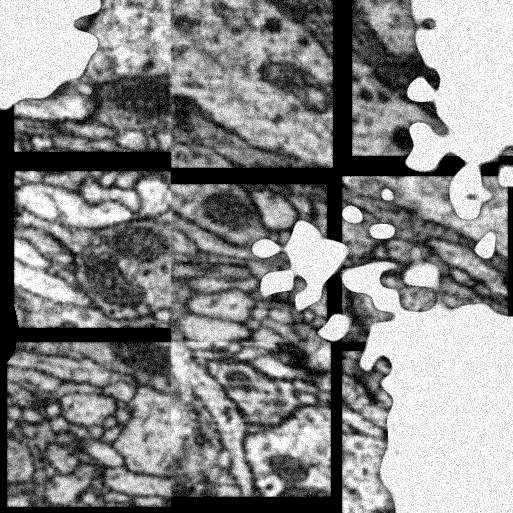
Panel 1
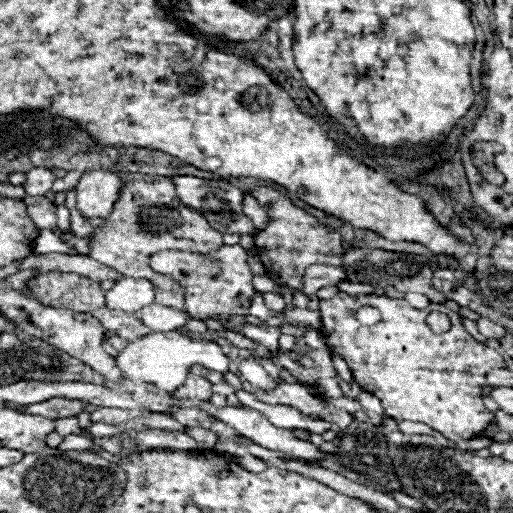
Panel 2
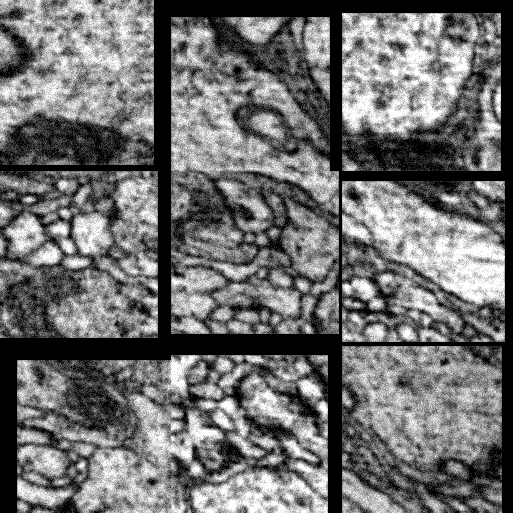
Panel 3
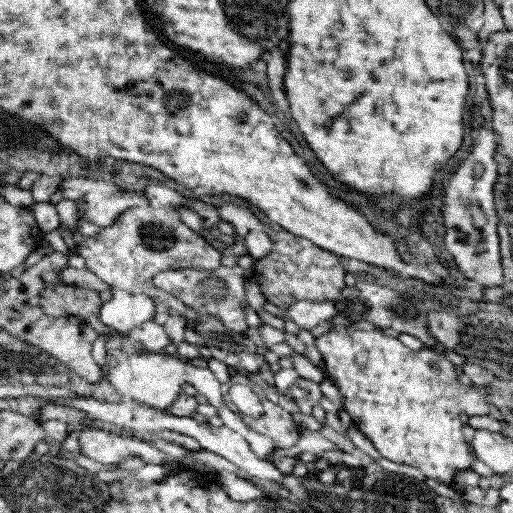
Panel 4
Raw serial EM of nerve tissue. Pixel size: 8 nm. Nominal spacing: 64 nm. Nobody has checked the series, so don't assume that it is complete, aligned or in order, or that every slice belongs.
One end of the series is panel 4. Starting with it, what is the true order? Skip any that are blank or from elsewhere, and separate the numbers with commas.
4, 2, 3, 1

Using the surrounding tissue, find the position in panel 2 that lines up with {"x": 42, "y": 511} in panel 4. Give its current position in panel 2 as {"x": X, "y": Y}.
{"x": 64, "y": 503}

